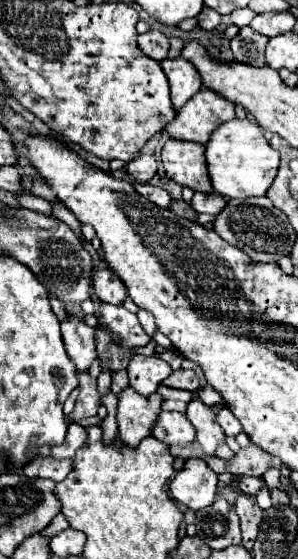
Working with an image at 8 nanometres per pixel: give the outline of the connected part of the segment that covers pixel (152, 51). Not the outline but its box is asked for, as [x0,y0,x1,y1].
[137,30,169,62]

